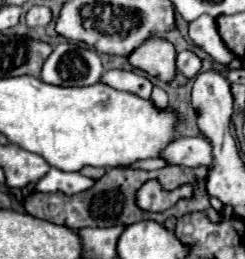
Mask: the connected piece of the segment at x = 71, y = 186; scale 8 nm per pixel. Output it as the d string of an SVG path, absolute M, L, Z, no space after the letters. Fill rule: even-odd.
M50 168L46 176L36 182L38 192L64 192L68 196L88 190L94 184L92 178L82 176L80 172L60 172L58 168Z

